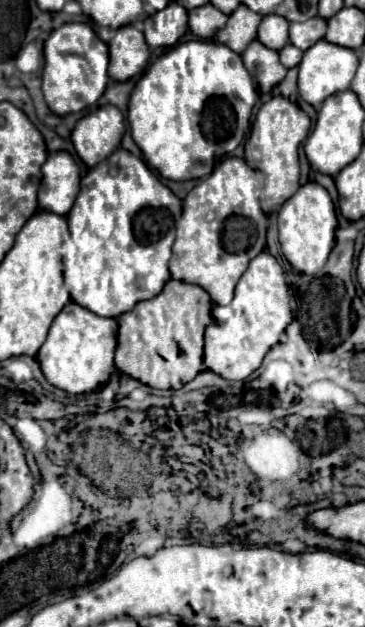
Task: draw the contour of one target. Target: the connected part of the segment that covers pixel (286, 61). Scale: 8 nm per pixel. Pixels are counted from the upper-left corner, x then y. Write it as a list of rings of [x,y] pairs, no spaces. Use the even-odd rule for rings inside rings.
[[[288,43],[286,47],[282,47],[278,53],[280,53],[282,65],[288,67],[288,69],[290,69],[290,67],[296,67],[296,65],[302,61],[302,51],[300,51],[298,47],[290,45],[290,43]]]

